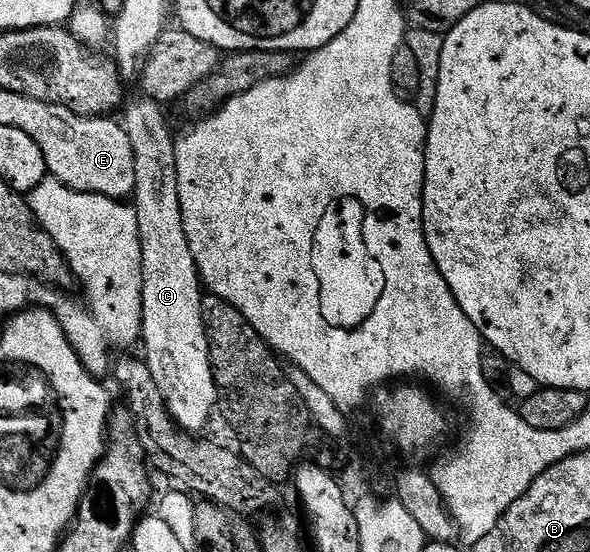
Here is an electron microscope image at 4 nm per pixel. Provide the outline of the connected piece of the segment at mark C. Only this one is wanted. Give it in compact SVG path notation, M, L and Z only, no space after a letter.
M138 97L133 103L128 102L121 111L121 122L133 145L135 158L135 194L133 206L139 222L141 253L143 254L143 330L141 347L147 350L145 362L153 373L153 381L161 389L167 402L172 419L187 433L199 433L199 430L217 411L219 390L211 368L209 341L203 324L204 288L201 286L199 270L189 249L189 237L185 237L183 218L181 217L181 197L177 193L177 153L176 136L171 136L171 127L167 124L167 115L156 100Z

